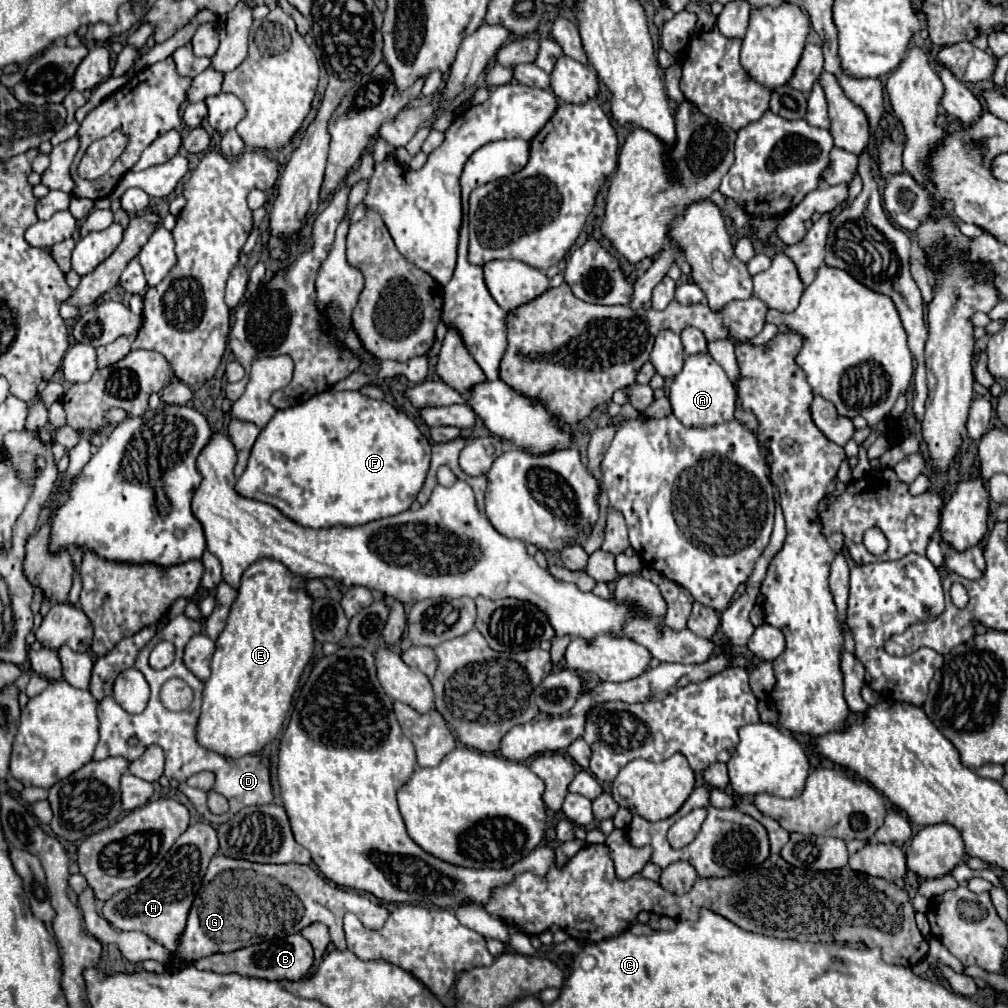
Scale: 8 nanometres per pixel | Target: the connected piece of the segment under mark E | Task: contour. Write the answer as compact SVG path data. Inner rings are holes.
M263 558L245 570L227 626L215 642L217 648L211 660L211 676L203 684L203 706L195 732L197 742L205 750L237 760L247 754L259 754L263 746L279 734L301 672L313 656L311 604L313 598L305 594L305 580L291 574L281 562Z

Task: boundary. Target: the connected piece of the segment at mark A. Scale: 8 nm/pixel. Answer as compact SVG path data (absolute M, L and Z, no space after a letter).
M691 354L685 356L681 372L673 378L669 388L669 402L673 414L685 426L711 426L717 422L733 420L737 390L729 382L723 368L709 354Z

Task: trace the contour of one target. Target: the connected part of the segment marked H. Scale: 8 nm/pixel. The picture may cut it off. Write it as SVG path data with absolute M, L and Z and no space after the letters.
M205 822L189 826L171 846L171 850L167 852L165 860L157 866L157 870L153 870L141 884L127 890L119 890L105 902L103 918L115 930L143 932L151 940L159 942L169 952L173 952L177 948L177 938L185 928L189 906L193 904L195 892L201 886L201 878L205 876L205 870L215 854L217 854L217 832Z

